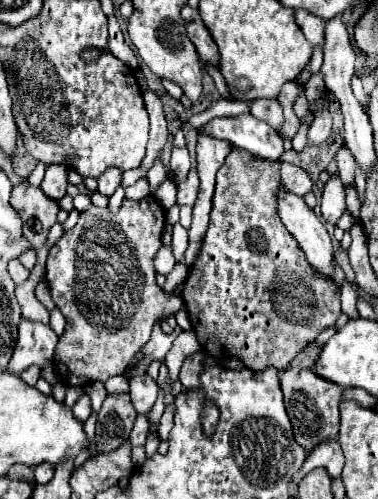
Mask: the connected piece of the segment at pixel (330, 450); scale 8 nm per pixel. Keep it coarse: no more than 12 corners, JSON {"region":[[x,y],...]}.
{"region":[[335,439],[321,441],[307,455],[293,481],[315,467],[325,467],[331,477],[343,469],[343,451]]}

